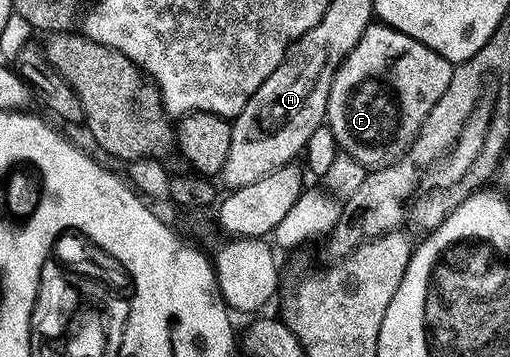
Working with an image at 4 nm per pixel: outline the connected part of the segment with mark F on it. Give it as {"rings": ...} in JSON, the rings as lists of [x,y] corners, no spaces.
{"rings":[[[376,24],[362,32],[362,40],[342,60],[330,84],[326,129],[332,133],[337,147],[350,155],[367,171],[386,168],[403,158],[418,136],[430,108],[442,100],[446,88],[450,88],[454,63],[438,56],[426,44],[407,38],[402,32],[383,24]]]}

